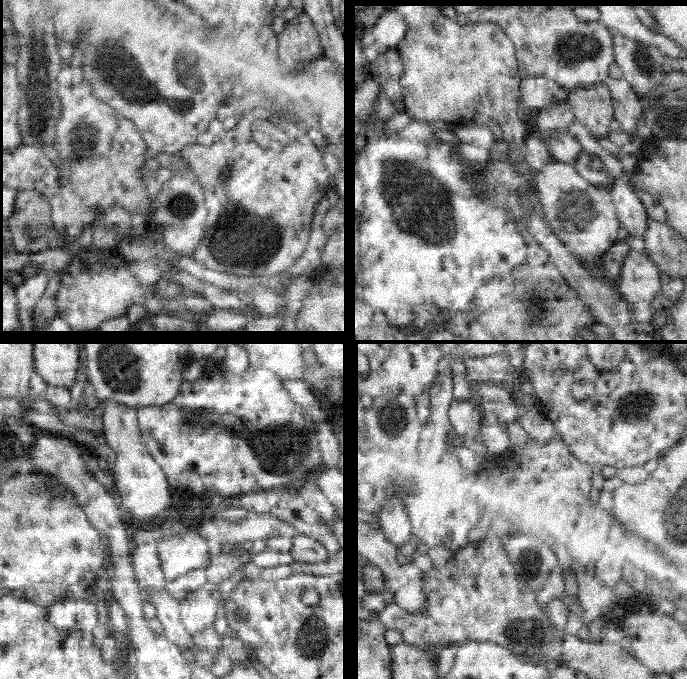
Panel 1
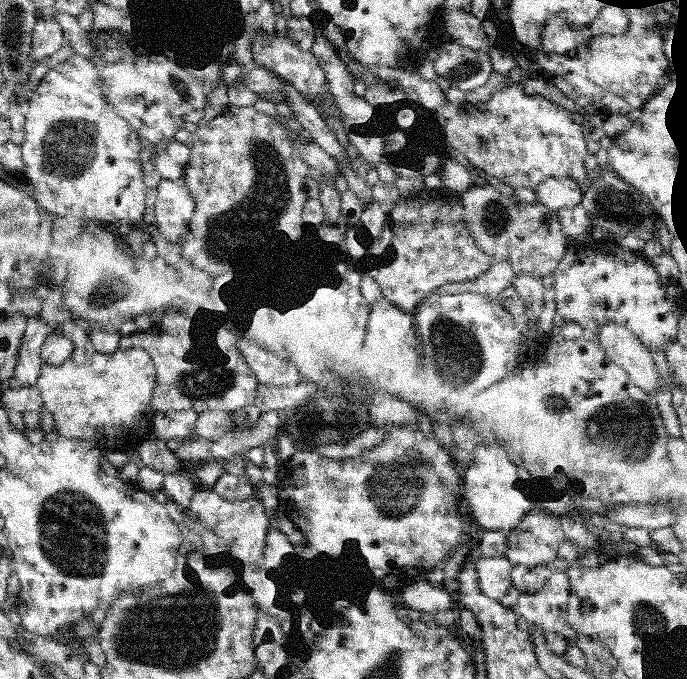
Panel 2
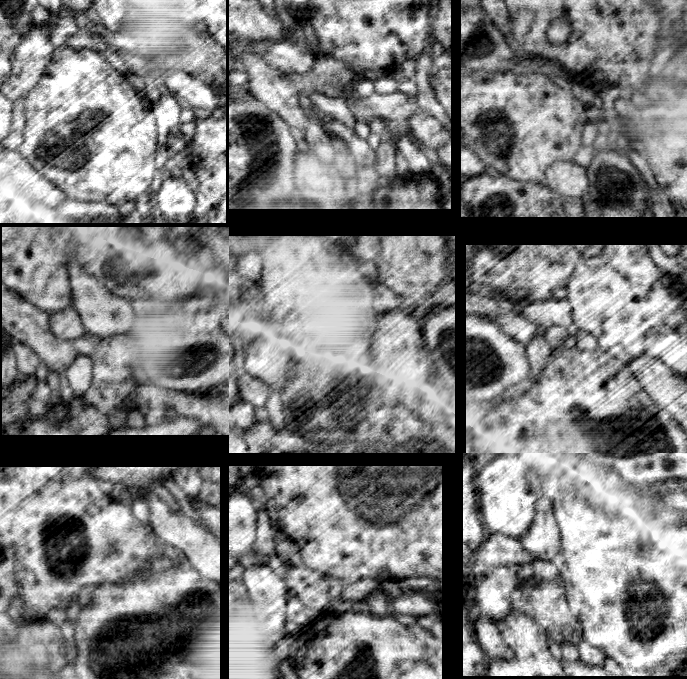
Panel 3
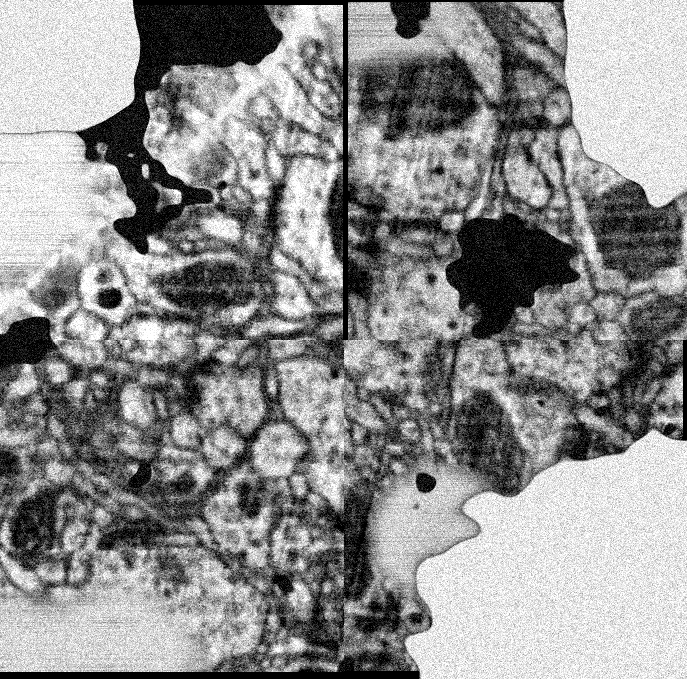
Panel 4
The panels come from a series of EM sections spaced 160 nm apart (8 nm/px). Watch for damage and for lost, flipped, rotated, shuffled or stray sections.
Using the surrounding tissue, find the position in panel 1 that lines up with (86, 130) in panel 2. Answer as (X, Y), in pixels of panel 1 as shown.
(105, 127)

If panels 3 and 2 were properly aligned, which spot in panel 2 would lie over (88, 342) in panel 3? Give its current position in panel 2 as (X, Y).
(88, 359)

